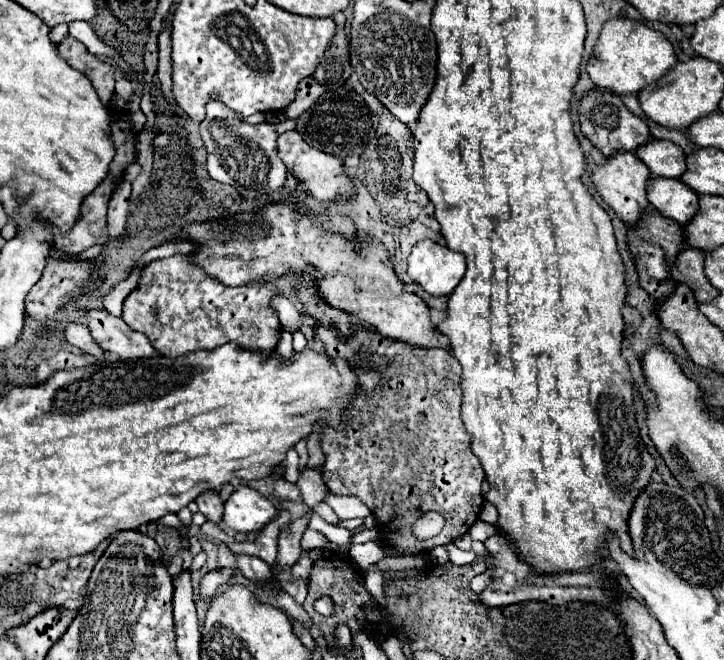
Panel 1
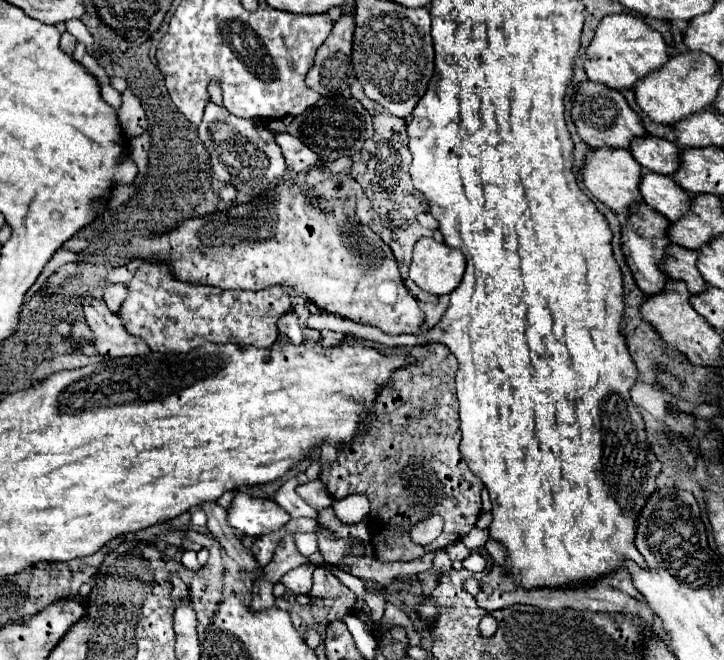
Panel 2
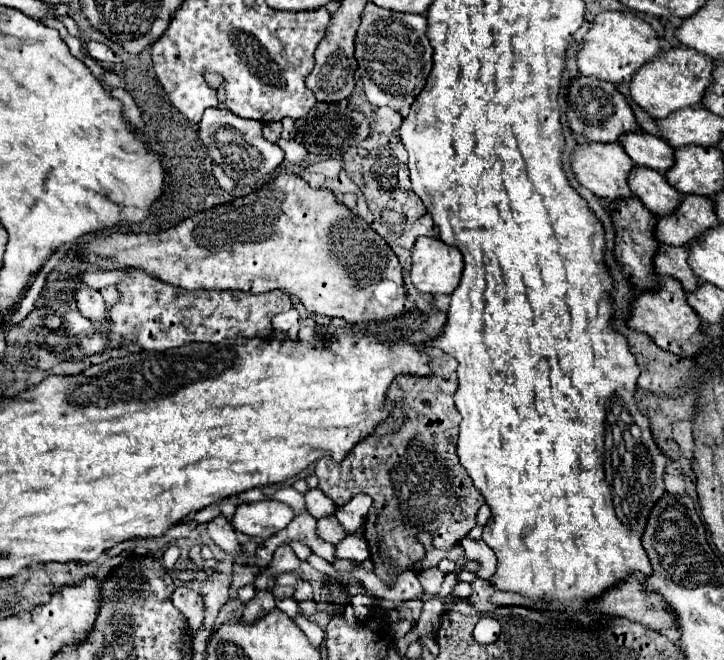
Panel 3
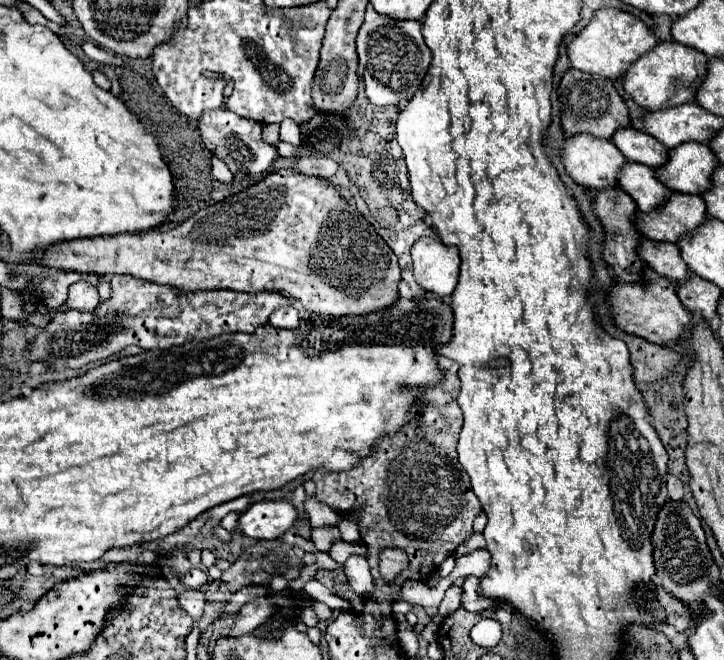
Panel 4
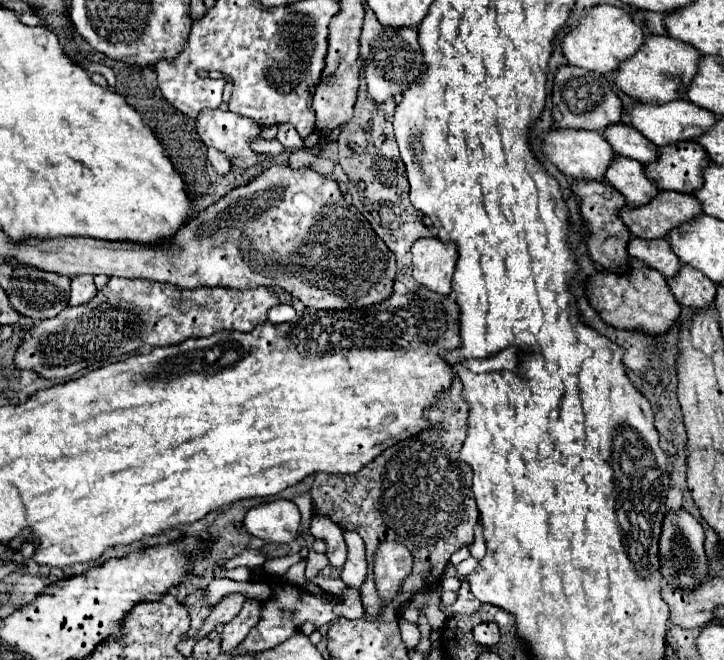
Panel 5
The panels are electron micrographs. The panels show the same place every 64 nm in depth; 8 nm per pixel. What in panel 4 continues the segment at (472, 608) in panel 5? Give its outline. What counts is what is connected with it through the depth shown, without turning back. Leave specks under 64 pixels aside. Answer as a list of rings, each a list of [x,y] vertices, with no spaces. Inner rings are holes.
[[[466,578],[468,580],[468,586],[464,584],[464,594],[462,594],[462,606],[470,612],[484,612],[484,610],[490,610],[494,606],[500,606],[504,604],[502,600],[498,598],[486,598],[482,594],[478,594],[478,588],[480,588],[480,582],[472,582],[472,578]]]

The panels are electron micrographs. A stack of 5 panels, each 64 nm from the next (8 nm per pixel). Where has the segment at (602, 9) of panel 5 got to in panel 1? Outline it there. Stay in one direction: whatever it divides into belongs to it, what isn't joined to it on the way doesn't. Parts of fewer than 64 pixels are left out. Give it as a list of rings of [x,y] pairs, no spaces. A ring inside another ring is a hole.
[[[618,18],[604,24],[586,70],[598,88],[616,92],[618,96],[638,96],[644,88],[654,86],[660,78],[664,78],[676,66],[676,62],[676,52],[662,32],[640,22]]]

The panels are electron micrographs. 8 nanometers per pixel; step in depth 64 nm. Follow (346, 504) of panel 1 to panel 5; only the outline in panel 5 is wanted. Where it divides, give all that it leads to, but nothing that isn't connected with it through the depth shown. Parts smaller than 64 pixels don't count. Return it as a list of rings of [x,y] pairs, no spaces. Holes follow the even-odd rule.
[[[344,530],[342,532],[346,542],[348,556],[344,566],[342,566],[342,580],[348,586],[354,586],[360,590],[360,586],[366,580],[368,574],[368,564],[366,564],[366,552],[364,552],[364,542],[357,532]]]

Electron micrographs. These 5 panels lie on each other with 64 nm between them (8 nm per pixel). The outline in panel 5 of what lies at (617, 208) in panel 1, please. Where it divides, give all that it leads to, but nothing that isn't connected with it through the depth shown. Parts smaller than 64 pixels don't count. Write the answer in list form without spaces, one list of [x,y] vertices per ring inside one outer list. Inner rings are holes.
[[[558,128],[544,136],[544,152],[566,176],[574,180],[596,180],[596,182],[606,182],[606,170],[618,158],[618,154],[612,150],[608,140],[604,140],[600,132],[590,132],[590,130]]]

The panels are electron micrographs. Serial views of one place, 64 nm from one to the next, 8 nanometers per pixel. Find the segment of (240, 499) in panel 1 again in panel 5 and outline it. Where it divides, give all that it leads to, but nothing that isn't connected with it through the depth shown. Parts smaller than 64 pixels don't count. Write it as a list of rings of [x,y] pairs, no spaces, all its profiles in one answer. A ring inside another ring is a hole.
[[[292,500],[264,502],[248,510],[244,528],[250,536],[264,542],[288,544],[298,536],[300,512]]]

